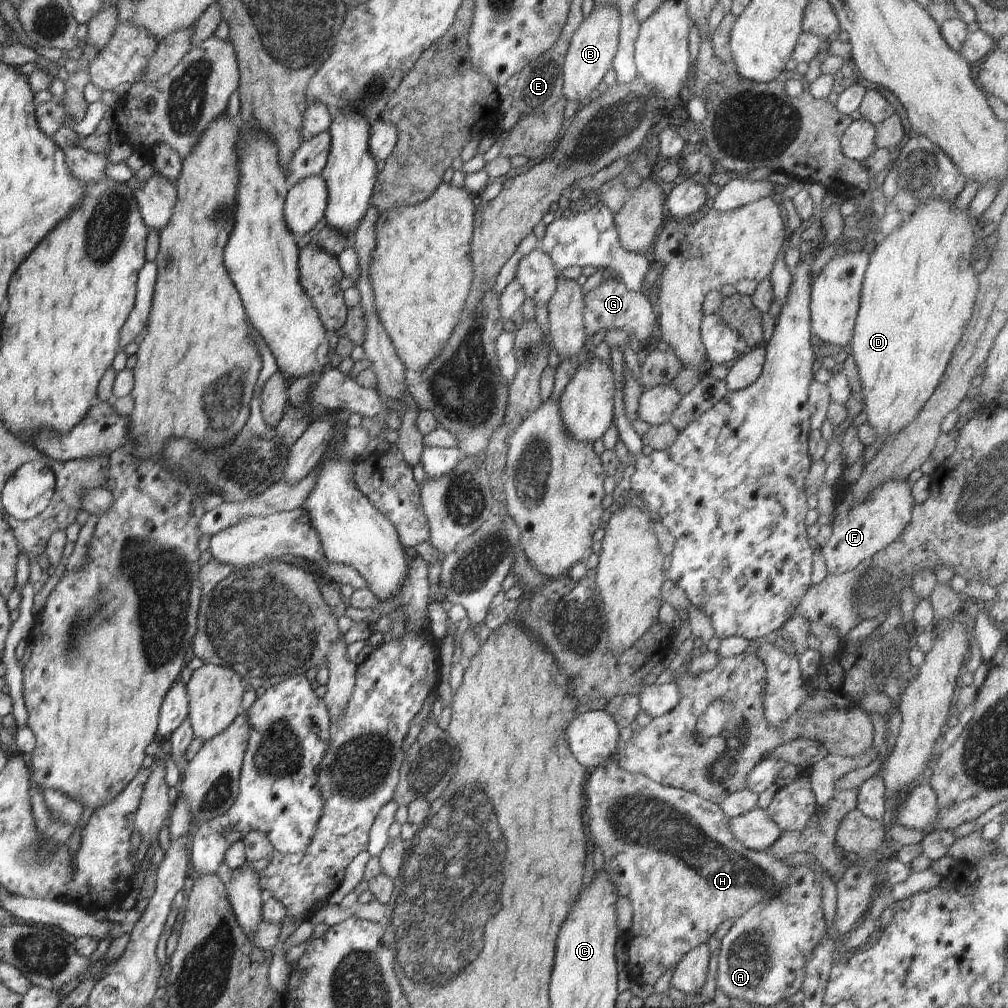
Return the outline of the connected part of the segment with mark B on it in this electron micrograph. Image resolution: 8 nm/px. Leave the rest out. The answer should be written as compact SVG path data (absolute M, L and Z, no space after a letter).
M594 5L588 16L583 17L578 30L572 35L563 64L562 96L587 104L589 94L604 78L613 65L617 53L621 14L614 5Z

